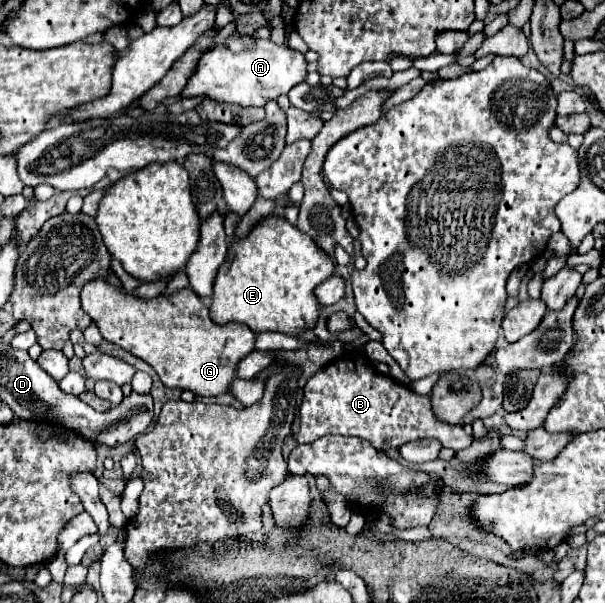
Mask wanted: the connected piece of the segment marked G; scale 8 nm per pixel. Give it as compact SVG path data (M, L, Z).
M102 279L88 281L82 289L82 307L100 327L106 341L120 345L154 367L166 387L190 389L202 397L216 397L230 389L236 379L238 361L254 351L256 333L242 325L218 325L210 319L208 307L188 287L172 295L158 295L150 301L126 297Z

